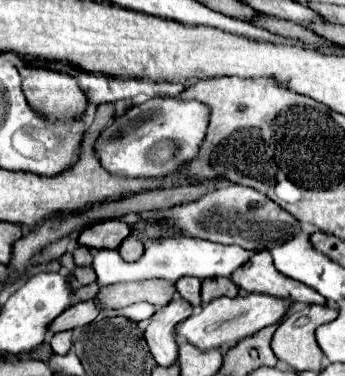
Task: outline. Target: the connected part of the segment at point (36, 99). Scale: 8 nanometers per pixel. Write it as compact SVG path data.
M31 68L29 76L23 78L23 94L37 112L49 118L63 120L63 122L73 122L75 116L81 116L87 108L87 96L85 92L79 90L75 76L45 70L45 68Z

